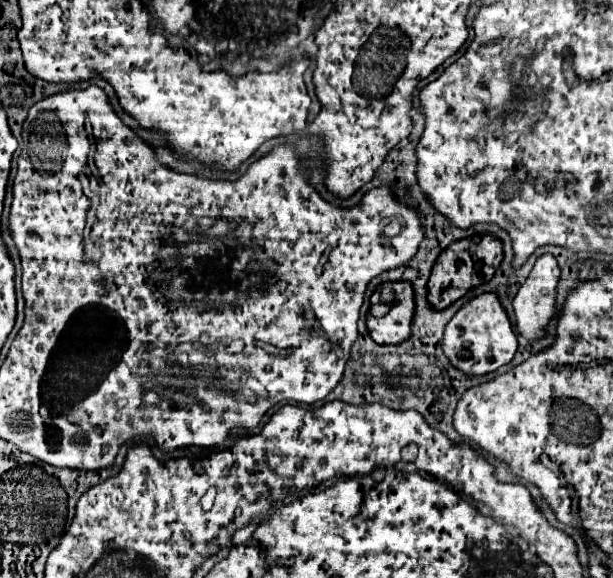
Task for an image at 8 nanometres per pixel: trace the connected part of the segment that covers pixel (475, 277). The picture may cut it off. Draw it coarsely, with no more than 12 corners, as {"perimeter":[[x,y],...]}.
{"perimeter":[[467,237],[433,265],[429,303],[445,309],[493,277],[503,241]]}

